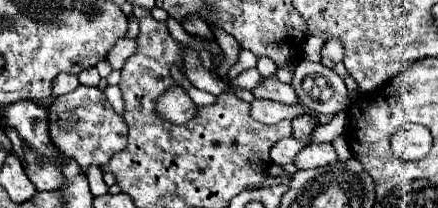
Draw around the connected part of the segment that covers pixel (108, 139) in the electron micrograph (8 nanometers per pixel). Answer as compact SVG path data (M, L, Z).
M79 85L75 91L61 95L57 101L65 101L65 109L71 117L67 123L63 119L51 119L51 139L63 153L63 157L71 157L79 163L83 171L87 171L89 165L105 165L111 155L119 153L127 145L127 123L121 115L117 115L107 101L105 93L99 87L85 87Z

